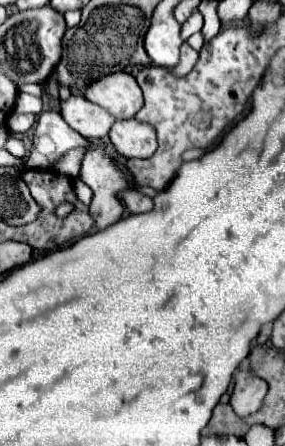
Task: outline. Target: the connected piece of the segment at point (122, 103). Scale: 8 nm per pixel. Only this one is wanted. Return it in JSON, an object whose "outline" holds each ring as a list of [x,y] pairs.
{"outline":[[[117,72],[115,76],[103,76],[103,80],[97,80],[95,84],[91,84],[91,88],[87,88],[85,98],[93,104],[99,104],[101,108],[105,108],[109,114],[115,116],[115,120],[129,120],[133,118],[141,106],[143,106],[143,94],[139,84],[135,82],[135,78],[127,72]]]}

